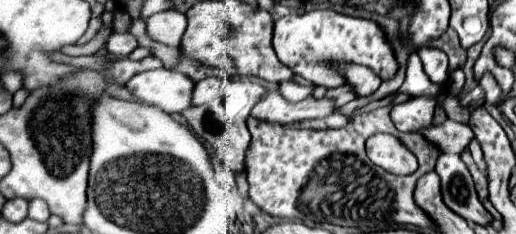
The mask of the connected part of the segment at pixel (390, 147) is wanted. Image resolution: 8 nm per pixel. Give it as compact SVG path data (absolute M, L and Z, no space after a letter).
M386 133L372 135L366 141L366 153L374 165L394 175L408 175L416 169L416 157L406 147L402 147L396 137Z

